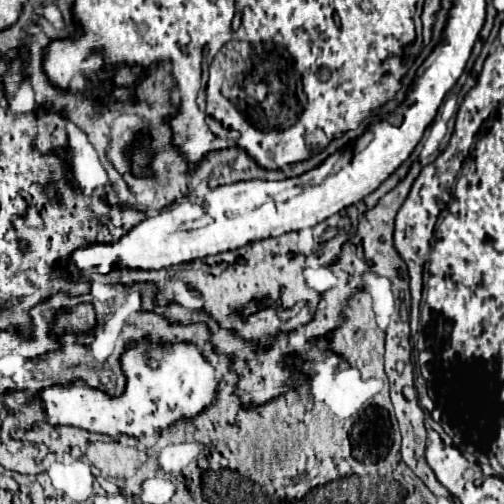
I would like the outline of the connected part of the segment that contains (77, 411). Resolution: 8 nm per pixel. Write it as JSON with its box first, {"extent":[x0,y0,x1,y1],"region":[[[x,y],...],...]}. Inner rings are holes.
{"extent":[43,342,217,436],"region":[[[190,342],[175,345],[151,345],[151,349],[160,349],[164,357],[161,370],[149,370],[143,362],[141,350],[127,350],[121,368],[127,376],[127,388],[119,398],[109,398],[101,390],[93,390],[83,382],[71,386],[51,386],[43,390],[43,406],[47,412],[49,424],[69,424],[85,428],[89,432],[101,434],[129,434],[141,436],[155,430],[171,426],[175,420],[193,418],[215,398],[217,374],[203,360],[198,346]]]}

